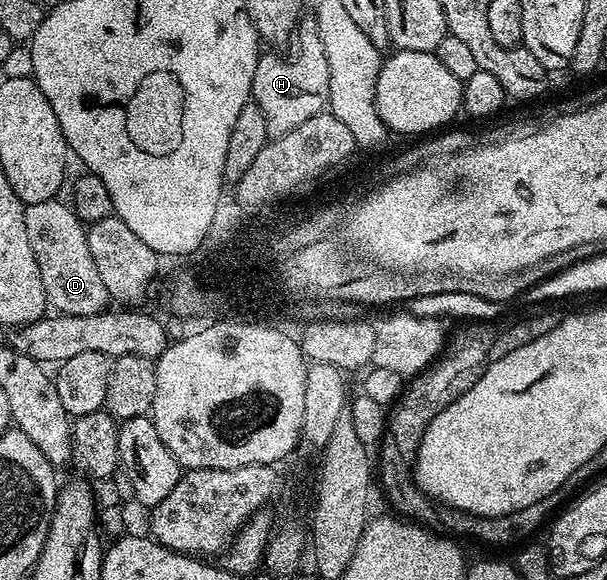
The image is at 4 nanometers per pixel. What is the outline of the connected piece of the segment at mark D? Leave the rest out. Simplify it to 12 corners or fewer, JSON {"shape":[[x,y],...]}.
{"shape":[[67,202],[27,204],[49,308],[109,306],[85,224]]}

